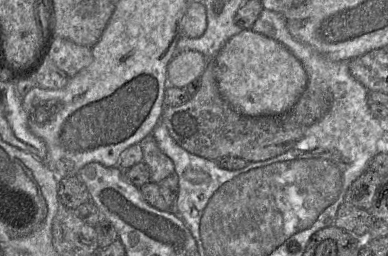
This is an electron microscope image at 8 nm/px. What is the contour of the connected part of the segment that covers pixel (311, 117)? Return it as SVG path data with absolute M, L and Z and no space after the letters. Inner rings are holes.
M214 58L207 63L198 91L186 103L165 107L162 122L171 137L188 152L211 160L239 157L250 162L265 161L291 149L307 130L329 110L331 96L319 89L306 87L295 105L281 115L249 117L239 113L221 95L215 73Z

